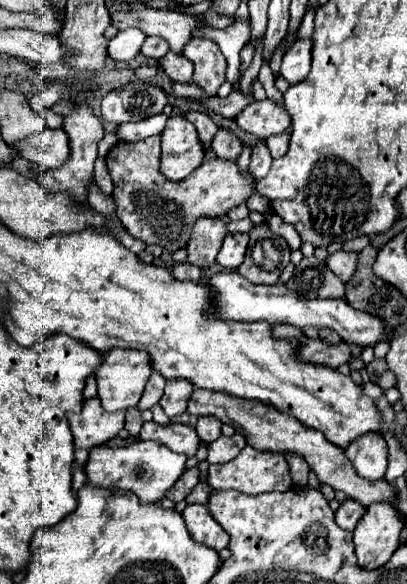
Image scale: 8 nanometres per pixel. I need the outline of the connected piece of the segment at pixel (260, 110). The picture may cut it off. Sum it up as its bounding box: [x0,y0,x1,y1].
[237,100,291,140]

